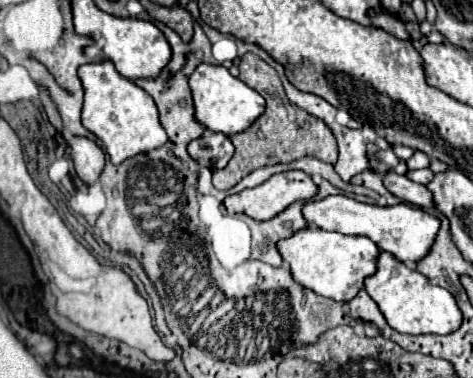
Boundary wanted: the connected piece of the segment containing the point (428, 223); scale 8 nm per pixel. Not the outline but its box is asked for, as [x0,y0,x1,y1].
[303,196,441,264]

